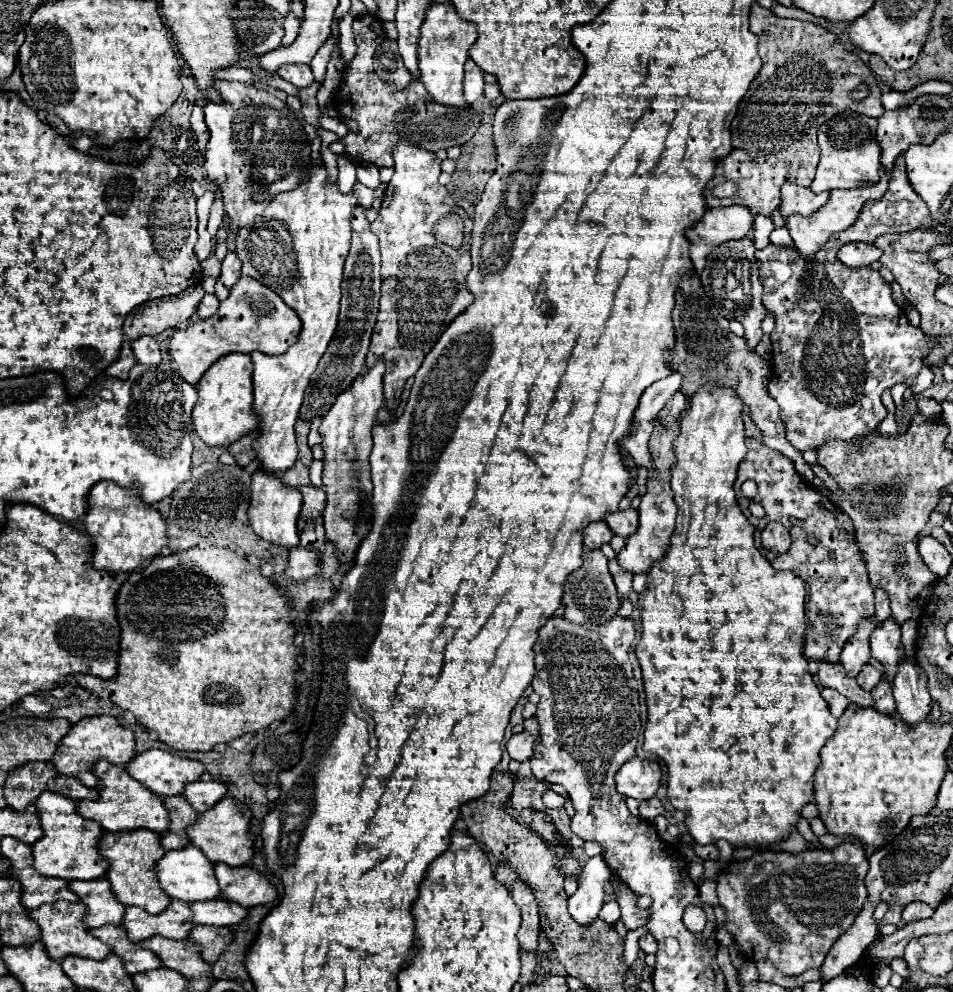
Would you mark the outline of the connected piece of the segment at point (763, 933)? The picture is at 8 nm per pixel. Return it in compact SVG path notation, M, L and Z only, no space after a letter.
M849 842L833 850L815 850L809 846L803 854L763 852L747 860L735 860L723 868L717 880L719 904L727 910L725 930L733 936L739 952L747 956L747 960L771 962L785 976L799 976L805 970L819 968L835 938L847 930L847 914L861 912L863 898L867 898L867 888L863 884L867 870L869 862L865 850Z

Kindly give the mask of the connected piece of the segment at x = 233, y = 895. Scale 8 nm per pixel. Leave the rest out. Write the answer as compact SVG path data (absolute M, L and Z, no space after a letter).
M215 864L215 878L221 888L221 898L235 902L243 908L267 904L277 898L277 890L249 866L227 866Z

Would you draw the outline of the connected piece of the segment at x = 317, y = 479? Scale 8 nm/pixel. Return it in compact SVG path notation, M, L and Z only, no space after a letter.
M315 460L309 468L309 478L311 478L311 484L315 488L321 488L323 486L323 462L321 460Z

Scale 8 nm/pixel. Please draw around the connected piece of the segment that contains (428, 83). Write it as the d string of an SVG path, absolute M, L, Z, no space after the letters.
M433 2L423 24L421 24L421 36L417 42L417 62L419 62L419 78L423 86L427 88L429 96L443 106L453 106L453 108L471 108L469 102L463 96L463 66L469 60L467 50L471 44L477 40L477 30L473 24L465 22L463 18L457 16L455 8L451 2L439 4Z

